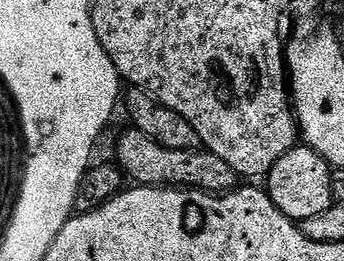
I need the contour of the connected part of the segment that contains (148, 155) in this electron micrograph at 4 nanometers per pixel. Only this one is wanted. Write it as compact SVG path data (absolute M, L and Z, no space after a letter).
M128 129L117 143L116 166L125 172L130 180L142 187L183 187L207 191L210 195L224 195L238 186L239 177L227 161L215 157L215 153L204 149L171 149L156 143L149 135L136 129Z

